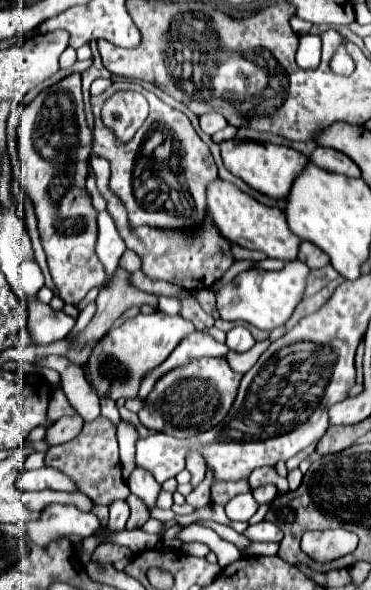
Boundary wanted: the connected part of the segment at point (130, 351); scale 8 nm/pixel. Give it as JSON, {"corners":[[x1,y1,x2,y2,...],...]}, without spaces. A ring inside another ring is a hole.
{"corners":[[153,311,149,315,135,315,131,319,127,319,121,327,117,329,111,329,99,343,97,347,93,349,89,361,87,361,87,369,91,371,89,373,89,381,93,383,97,395,109,395,111,399,119,399,119,397,125,397,125,399,131,399,131,397,137,397,137,391,139,391,139,383,141,383,141,377,161,365,169,355,171,351,187,337,195,331,193,323,183,319,181,315,177,317,171,317,171,315,165,315,163,311],[115,381,121,381,121,393,113,389,113,383]]}

